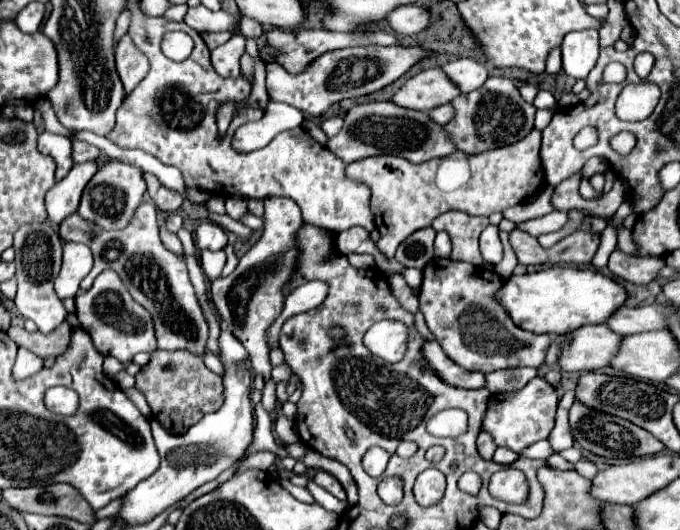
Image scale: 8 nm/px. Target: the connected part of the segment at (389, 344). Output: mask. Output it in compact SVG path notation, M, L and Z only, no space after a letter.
M380 320L364 336L364 344L372 354L386 362L400 362L408 348L408 326L400 320Z

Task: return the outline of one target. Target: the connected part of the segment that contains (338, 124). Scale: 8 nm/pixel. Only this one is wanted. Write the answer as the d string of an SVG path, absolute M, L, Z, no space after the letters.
M332 116L332 118L326 118L324 122L320 122L320 128L328 138L332 138L342 130L342 124L344 124L342 116Z

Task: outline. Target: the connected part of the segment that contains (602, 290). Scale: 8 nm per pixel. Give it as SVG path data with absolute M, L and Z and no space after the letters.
M552 266L534 274L512 276L496 298L508 308L512 320L530 332L568 334L586 324L604 324L628 300L628 290L616 280L596 272L572 266Z

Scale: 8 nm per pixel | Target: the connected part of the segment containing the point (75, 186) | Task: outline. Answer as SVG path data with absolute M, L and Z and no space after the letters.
M96 162L77 163L64 180L60 180L54 188L48 190L46 210L50 222L62 224L68 216L72 216L78 210L82 190L96 174L96 170L98 170Z

